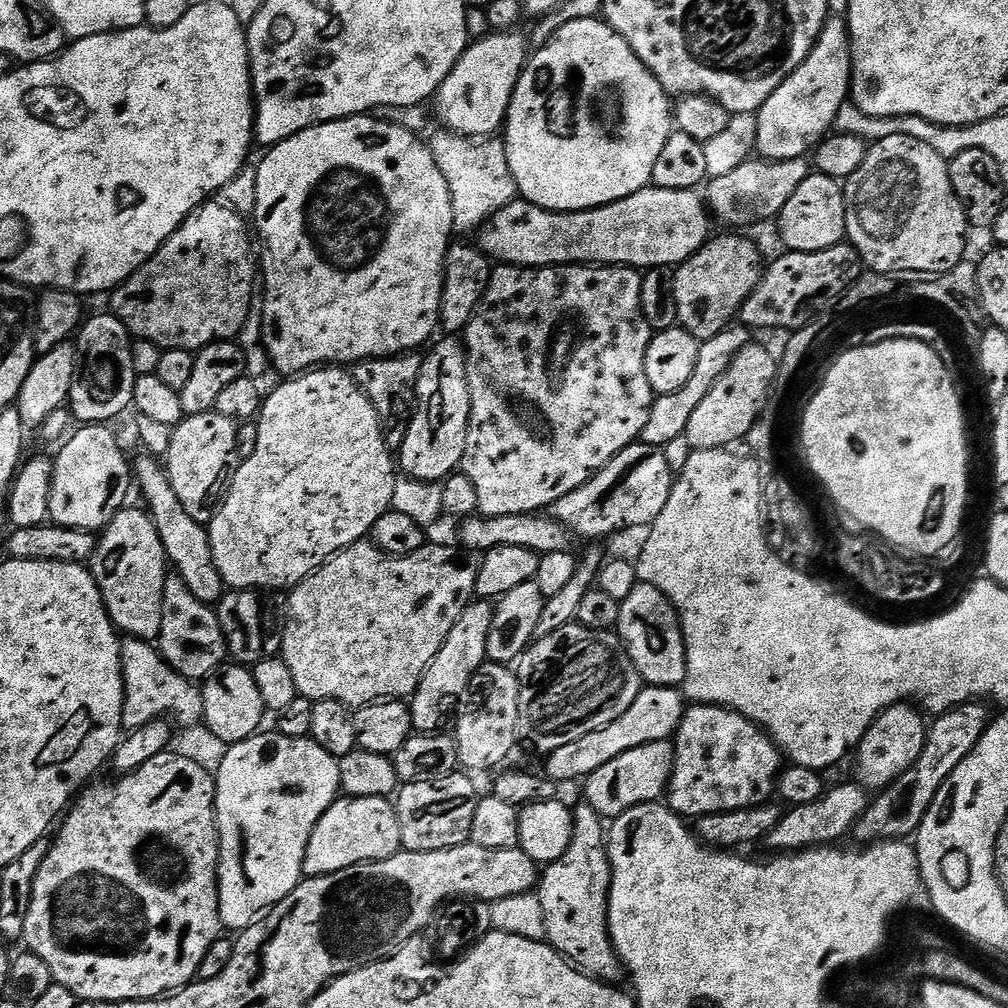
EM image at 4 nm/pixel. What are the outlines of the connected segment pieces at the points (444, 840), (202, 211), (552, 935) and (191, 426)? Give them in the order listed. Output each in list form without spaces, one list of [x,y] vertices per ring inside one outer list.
[[[457,770],[448,773],[447,776],[414,780],[405,783],[399,789],[394,800],[394,807],[400,827],[400,842],[403,851],[450,850],[454,846],[469,843],[470,826],[474,823],[474,810],[480,801],[476,784],[471,779],[475,780],[471,775]]]
[[[219,202],[200,205],[128,281],[111,293],[111,311],[127,326],[135,339],[154,342],[161,350],[199,350],[217,340],[239,337],[244,323],[254,312],[252,299],[258,296],[258,264],[256,268],[256,252],[252,249],[251,235],[249,221],[233,208]]]
[[[580,802],[580,805],[575,805],[574,834],[570,842],[570,850],[566,850],[562,858],[558,858],[543,869],[538,880],[538,897],[542,914],[545,915],[547,943],[587,976],[593,976],[595,980],[616,982],[620,972],[622,976],[622,965],[608,933],[608,891],[612,885],[612,863],[608,860],[606,828],[605,825],[600,824],[603,824],[601,816],[588,803]]]
[[[213,410],[206,414],[185,416],[172,429],[166,457],[170,486],[174,486],[174,494],[178,494],[178,502],[182,502],[186,514],[202,525],[211,521],[214,515],[212,507],[225,495],[232,473],[238,467],[238,457],[241,455],[240,432],[236,428],[239,428],[237,421]]]

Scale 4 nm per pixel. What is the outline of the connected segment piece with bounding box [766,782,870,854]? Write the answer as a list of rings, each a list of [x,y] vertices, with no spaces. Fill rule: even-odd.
[[[855,782],[849,784],[836,784],[827,789],[823,796],[809,804],[798,804],[789,807],[783,813],[774,829],[766,839],[767,846],[780,854],[798,852],[805,848],[815,848],[817,846],[832,846],[844,835],[851,833],[855,829],[857,822],[862,818],[862,814],[870,803],[869,789]]]

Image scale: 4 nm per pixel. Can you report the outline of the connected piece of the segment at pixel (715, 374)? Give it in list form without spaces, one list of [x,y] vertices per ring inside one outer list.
[[[729,326],[718,334],[714,334],[714,338],[703,341],[698,350],[698,362],[694,366],[694,371],[690,374],[686,386],[674,390],[674,394],[662,394],[653,399],[650,418],[646,418],[646,426],[642,426],[639,443],[664,448],[666,444],[673,442],[674,438],[683,436],[686,422],[690,422],[690,414],[694,414],[694,410],[698,410],[698,405],[702,403],[702,398],[706,398],[706,394],[710,394],[710,390],[714,390],[714,382],[718,382],[718,378],[722,374],[726,374],[733,358],[746,345],[753,343],[753,340],[753,329]]]

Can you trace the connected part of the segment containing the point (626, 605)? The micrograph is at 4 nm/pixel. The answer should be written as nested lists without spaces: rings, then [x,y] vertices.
[[[637,583],[636,588],[630,590],[630,598],[620,601],[620,617],[616,628],[620,640],[624,643],[624,649],[628,651],[628,656],[634,662],[640,679],[645,685],[654,688],[674,688],[683,685],[688,661],[684,645],[684,631],[680,625],[680,615],[674,610],[666,594],[662,594],[662,590],[658,590],[652,584]]]

